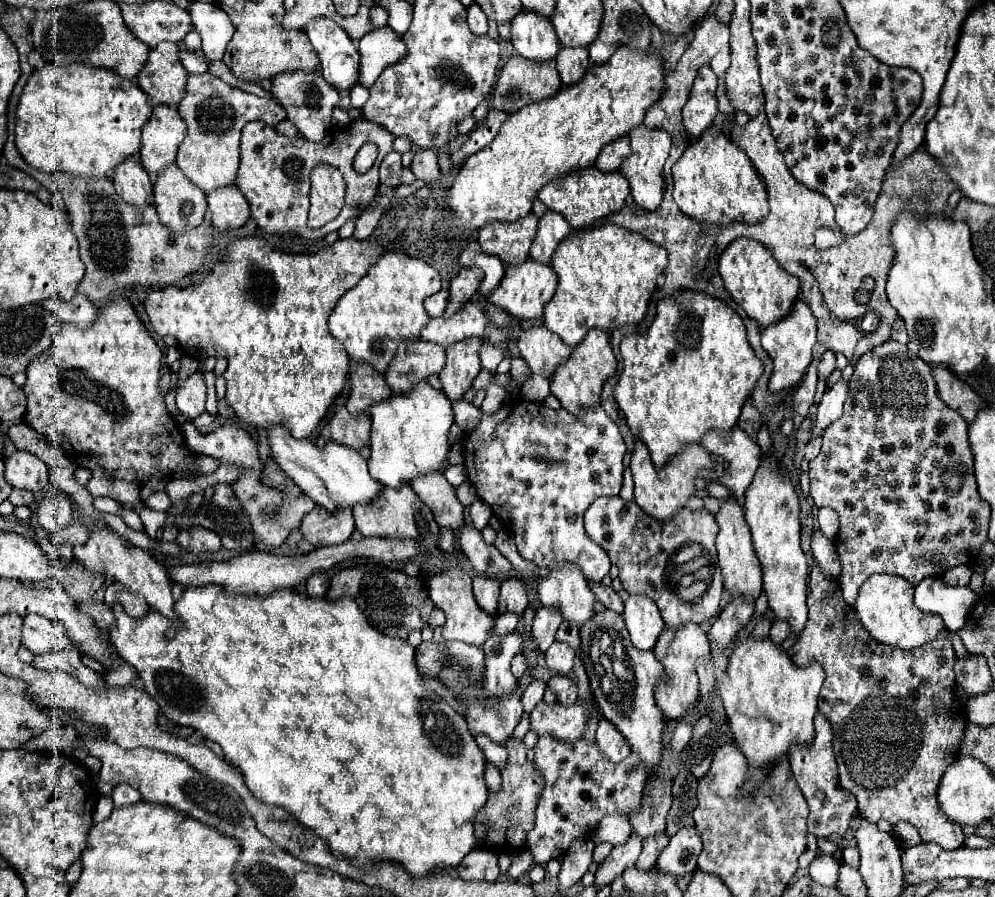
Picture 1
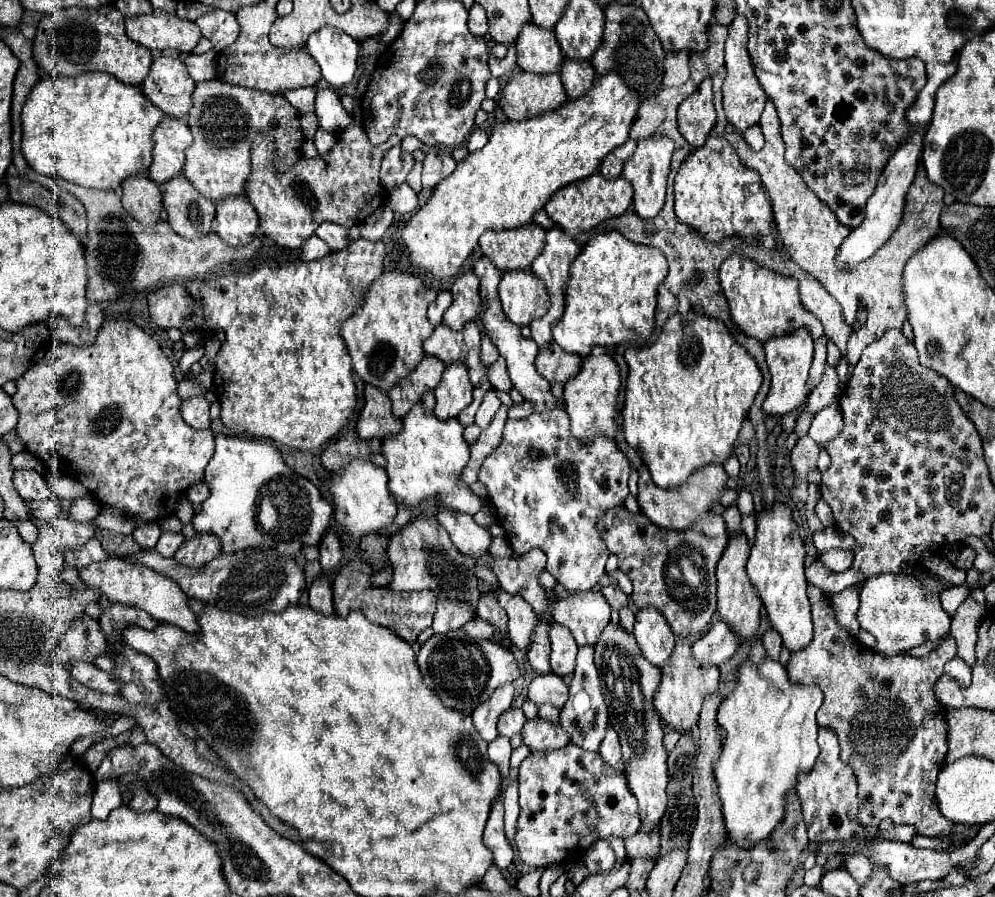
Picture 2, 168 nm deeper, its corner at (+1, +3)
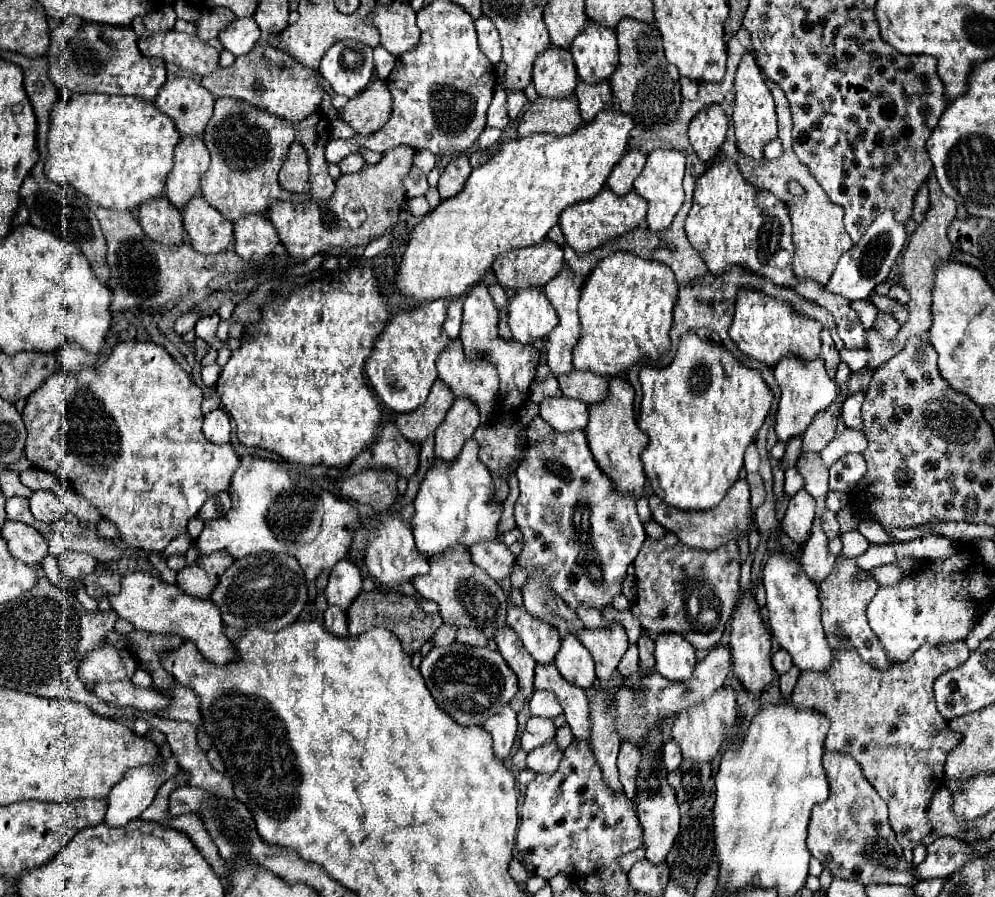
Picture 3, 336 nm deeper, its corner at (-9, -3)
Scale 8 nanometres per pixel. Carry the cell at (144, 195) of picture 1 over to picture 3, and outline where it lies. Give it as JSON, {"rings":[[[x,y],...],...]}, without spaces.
{"rings":[[[164,195],[148,199],[138,207],[138,221],[144,233],[154,241],[164,245],[180,245],[184,241],[182,215]]]}

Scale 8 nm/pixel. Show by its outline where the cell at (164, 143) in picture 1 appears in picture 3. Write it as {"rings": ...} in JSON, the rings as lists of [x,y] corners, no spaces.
{"rings":[[[184,135],[174,149],[174,167],[168,173],[164,193],[174,207],[182,209],[200,189],[200,177],[208,169],[210,153],[202,137]]]}

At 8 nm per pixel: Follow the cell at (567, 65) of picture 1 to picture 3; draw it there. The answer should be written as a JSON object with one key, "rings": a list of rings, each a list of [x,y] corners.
{"rings":[[[580,81],[576,85],[574,95],[578,99],[580,115],[582,115],[584,121],[592,121],[600,109],[604,109],[612,103],[612,91],[610,91],[608,81],[600,81],[600,83],[594,83],[594,85]]]}

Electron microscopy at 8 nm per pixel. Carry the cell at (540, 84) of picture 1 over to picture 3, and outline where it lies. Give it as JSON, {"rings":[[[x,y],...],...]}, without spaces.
{"rings":[[[574,95],[564,99],[538,97],[526,105],[526,111],[518,125],[518,135],[528,137],[532,133],[568,135],[582,123],[578,101]]]}

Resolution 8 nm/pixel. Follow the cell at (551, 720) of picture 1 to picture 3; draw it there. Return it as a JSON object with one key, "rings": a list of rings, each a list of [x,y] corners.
{"rings":[[[552,739],[542,747],[536,747],[532,753],[528,753],[526,767],[532,769],[534,773],[554,773],[560,759],[562,759],[562,749],[556,745],[556,739]]]}

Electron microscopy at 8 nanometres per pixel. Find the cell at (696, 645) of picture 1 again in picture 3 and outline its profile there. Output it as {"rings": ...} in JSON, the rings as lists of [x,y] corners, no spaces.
{"rings":[[[720,687],[718,691],[714,691],[714,695],[710,695],[702,703],[692,705],[690,709],[678,713],[672,725],[672,739],[680,745],[684,757],[696,761],[712,761],[724,739],[738,739],[734,691],[728,687]]]}

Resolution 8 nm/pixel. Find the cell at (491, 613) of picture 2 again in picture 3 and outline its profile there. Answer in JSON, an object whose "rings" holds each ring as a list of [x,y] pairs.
{"rings":[[[508,625],[496,629],[496,639],[494,641],[498,645],[500,655],[506,659],[506,663],[518,675],[520,691],[522,691],[524,699],[528,701],[532,691],[534,691],[534,667],[536,667],[536,661],[528,655],[528,651],[520,643],[520,637],[516,635],[516,631],[512,627],[508,627]]]}

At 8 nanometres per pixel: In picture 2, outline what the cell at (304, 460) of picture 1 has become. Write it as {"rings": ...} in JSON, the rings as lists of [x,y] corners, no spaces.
{"rings":[[[356,459],[350,465],[346,465],[342,473],[332,475],[330,493],[336,505],[334,519],[344,529],[344,533],[352,539],[362,539],[370,533],[376,533],[376,535],[384,533],[394,523],[398,507],[388,489],[388,477],[384,469],[376,467],[366,459]]]}

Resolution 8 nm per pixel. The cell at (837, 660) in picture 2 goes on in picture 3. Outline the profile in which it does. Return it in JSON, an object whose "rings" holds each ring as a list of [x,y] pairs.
{"rings":[[[840,643],[840,645],[842,645],[840,649],[832,651],[832,665],[828,671],[800,673],[798,683],[792,691],[792,703],[796,707],[802,709],[812,707],[828,715],[832,725],[826,737],[826,749],[848,753],[860,763],[868,783],[888,803],[890,825],[896,831],[896,835],[904,835],[906,839],[918,843],[920,839],[932,833],[932,825],[928,819],[928,805],[932,801],[932,795],[940,787],[944,787],[946,781],[944,761],[948,753],[956,749],[960,743],[960,735],[950,731],[948,721],[936,709],[932,685],[936,677],[940,677],[942,673],[964,665],[966,659],[970,657],[970,651],[966,643],[952,643],[948,647],[920,647],[920,651],[916,651],[916,655],[908,659],[908,663],[880,671],[870,663],[862,661],[852,645],[848,643]]]}

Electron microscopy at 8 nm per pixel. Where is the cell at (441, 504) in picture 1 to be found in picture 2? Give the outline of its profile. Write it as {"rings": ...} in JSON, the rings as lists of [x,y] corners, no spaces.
{"rings":[[[438,509],[436,519],[448,531],[452,543],[462,555],[470,555],[474,559],[488,555],[492,535],[486,527],[476,525],[470,515],[450,509]]]}

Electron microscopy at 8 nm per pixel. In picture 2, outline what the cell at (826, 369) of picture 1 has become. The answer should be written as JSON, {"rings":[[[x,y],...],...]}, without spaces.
{"rings":[[[826,365],[824,377],[822,377],[820,385],[816,385],[814,391],[810,393],[804,411],[810,413],[810,415],[818,415],[824,407],[828,407],[832,403],[838,403],[838,397],[840,397],[840,385],[838,385],[836,369]]]}

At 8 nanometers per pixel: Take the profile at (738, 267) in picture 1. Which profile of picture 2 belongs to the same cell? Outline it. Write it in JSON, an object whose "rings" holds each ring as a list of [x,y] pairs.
{"rings":[[[734,253],[720,267],[720,285],[724,297],[728,299],[732,321],[738,325],[742,333],[758,339],[760,343],[778,335],[794,333],[802,327],[810,331],[814,341],[818,341],[824,335],[820,321],[802,307],[798,297],[798,281],[792,277],[782,277],[774,271],[760,269],[754,261]]]}

